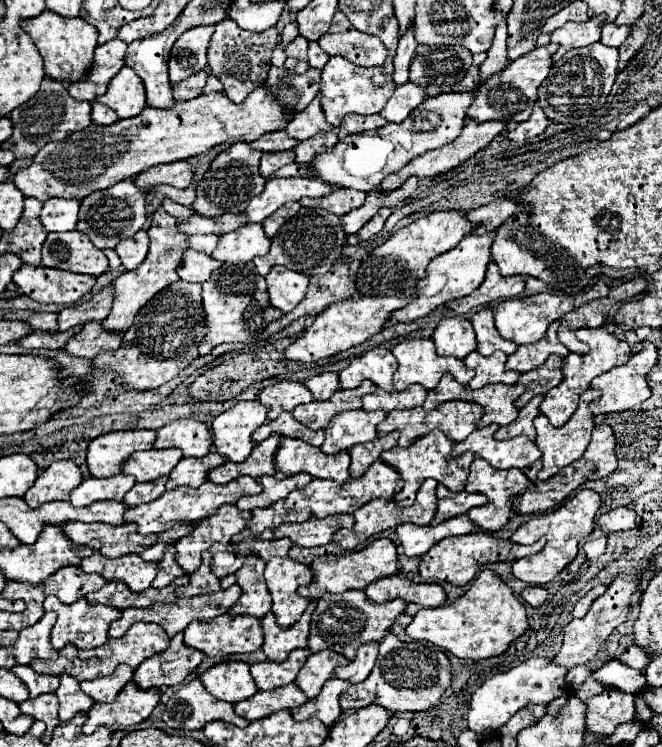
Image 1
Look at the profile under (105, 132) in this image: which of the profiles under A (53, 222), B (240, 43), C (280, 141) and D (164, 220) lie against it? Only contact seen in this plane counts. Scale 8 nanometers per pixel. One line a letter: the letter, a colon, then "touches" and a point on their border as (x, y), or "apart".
A: touches (60, 197)
B: touches (243, 99)
C: touches (267, 132)
D: apart

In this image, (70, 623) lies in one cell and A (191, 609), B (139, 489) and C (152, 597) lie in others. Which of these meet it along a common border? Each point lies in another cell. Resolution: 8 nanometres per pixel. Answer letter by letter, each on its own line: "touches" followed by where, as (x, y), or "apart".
A: touches (112, 622)
B: apart
C: touches (102, 604)

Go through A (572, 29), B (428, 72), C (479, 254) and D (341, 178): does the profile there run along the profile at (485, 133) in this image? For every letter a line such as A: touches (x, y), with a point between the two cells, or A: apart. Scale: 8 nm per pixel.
A: apart
B: apart
C: apart
D: touches (424, 152)

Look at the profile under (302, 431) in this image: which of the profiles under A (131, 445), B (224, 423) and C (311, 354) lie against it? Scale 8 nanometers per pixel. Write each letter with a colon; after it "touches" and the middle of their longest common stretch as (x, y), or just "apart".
A: apart
B: touches (255, 429)
C: apart

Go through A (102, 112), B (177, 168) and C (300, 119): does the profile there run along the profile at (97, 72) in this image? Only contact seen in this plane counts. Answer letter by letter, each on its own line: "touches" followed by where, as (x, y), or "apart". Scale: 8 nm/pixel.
A: apart
B: apart
C: apart

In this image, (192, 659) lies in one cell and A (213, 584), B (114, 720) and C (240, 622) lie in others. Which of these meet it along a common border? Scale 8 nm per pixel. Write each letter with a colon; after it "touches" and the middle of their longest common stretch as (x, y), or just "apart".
A: apart
B: touches (142, 688)
C: touches (191, 646)

